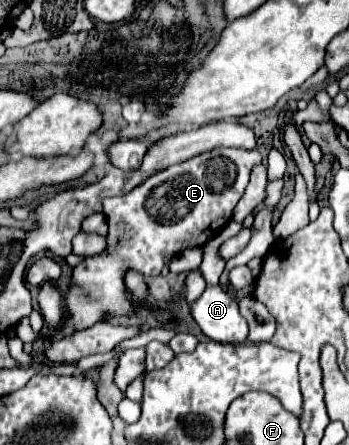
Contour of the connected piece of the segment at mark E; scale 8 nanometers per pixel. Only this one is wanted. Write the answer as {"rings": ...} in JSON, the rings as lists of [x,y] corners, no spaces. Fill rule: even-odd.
{"rings":[[[220,147],[148,177],[122,197],[108,197],[104,201],[104,215],[110,225],[108,247],[104,253],[88,257],[74,267],[72,287],[66,293],[66,323],[50,339],[58,341],[106,317],[130,315],[134,303],[124,287],[126,271],[136,269],[146,277],[160,275],[164,259],[172,259],[190,245],[204,245],[208,237],[218,235],[230,221],[252,169],[260,163],[262,155],[258,149]]]}

